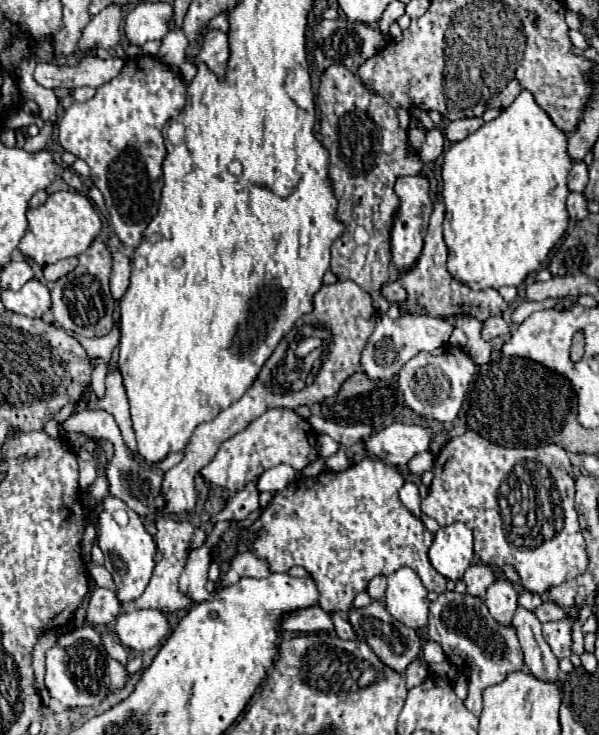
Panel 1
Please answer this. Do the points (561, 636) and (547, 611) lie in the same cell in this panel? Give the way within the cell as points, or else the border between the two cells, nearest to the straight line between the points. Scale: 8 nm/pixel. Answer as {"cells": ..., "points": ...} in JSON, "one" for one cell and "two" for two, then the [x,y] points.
{"cells":"two","points":[[543,623],[547,623],[550,621],[559,621],[560,619],[562,619],[562,617],[566,617],[568,613]]}

